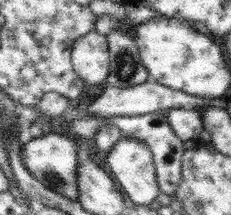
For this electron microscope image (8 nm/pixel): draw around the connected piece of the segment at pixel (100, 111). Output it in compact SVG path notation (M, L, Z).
M148 78L146 81L128 86L126 88L116 88L115 86L106 87L104 92L92 102L88 107L88 112L93 117L102 119L106 122L107 118L119 116L140 116L148 113L164 111L165 109L183 109L200 111L202 107L210 107L214 99L202 99L185 94L181 91L173 90L173 88L164 86L154 79Z

